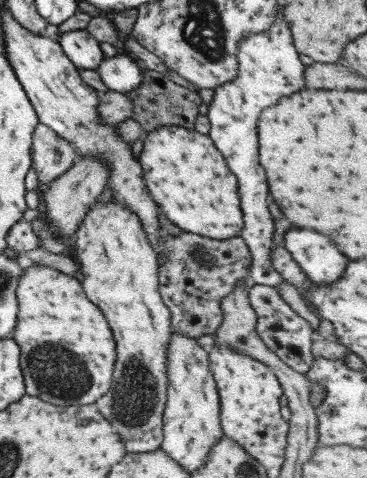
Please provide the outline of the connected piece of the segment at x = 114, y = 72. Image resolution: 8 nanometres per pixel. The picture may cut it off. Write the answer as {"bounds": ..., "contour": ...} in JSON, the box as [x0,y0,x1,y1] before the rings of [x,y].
{"bounds":[96,54,143,93],"contour":[[[118,54],[103,58],[96,72],[109,90],[127,93],[134,90],[143,81],[143,71],[136,59],[128,54]]]}

